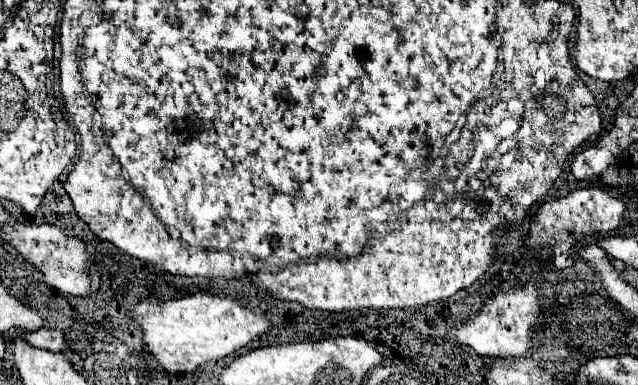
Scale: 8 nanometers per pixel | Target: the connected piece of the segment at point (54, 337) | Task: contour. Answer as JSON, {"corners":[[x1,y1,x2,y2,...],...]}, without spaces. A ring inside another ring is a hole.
{"corners":[[44,328,44,330,24,333,22,338,26,338,32,346,46,348,50,352,62,352,66,348,66,338,64,338,64,334,60,330]]}

